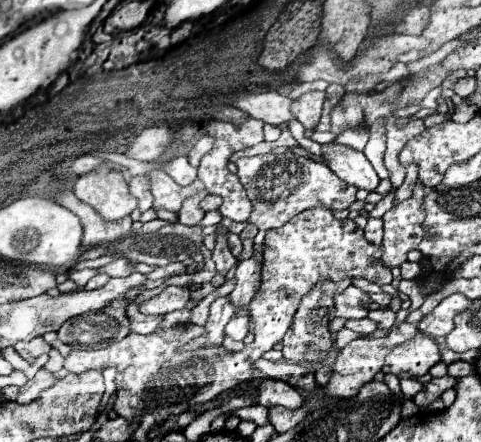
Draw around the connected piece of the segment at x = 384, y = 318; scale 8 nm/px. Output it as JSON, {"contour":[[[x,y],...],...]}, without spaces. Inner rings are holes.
{"contour":[[[388,309],[388,311],[370,311],[370,313],[368,313],[368,319],[376,321],[378,329],[384,331],[384,329],[390,329],[390,327],[394,325],[394,321],[396,321],[396,313],[394,313],[392,309]]]}

